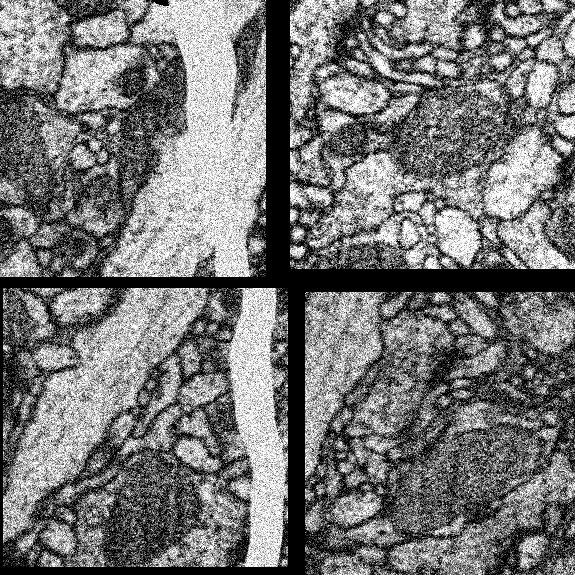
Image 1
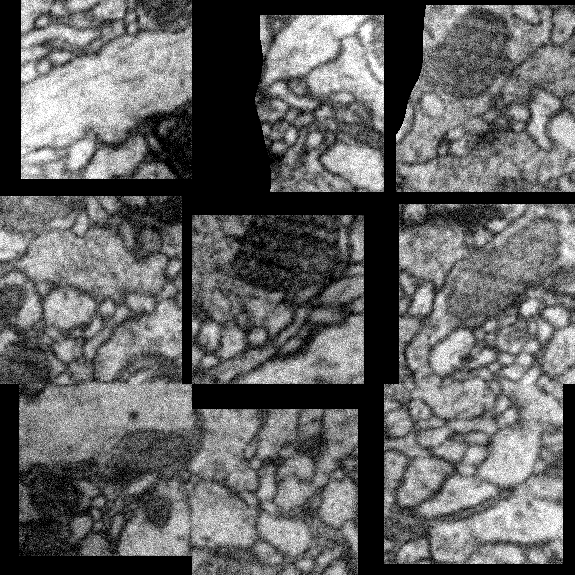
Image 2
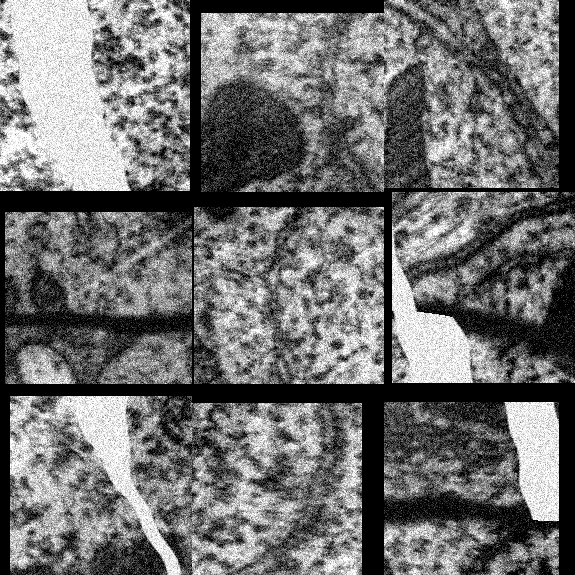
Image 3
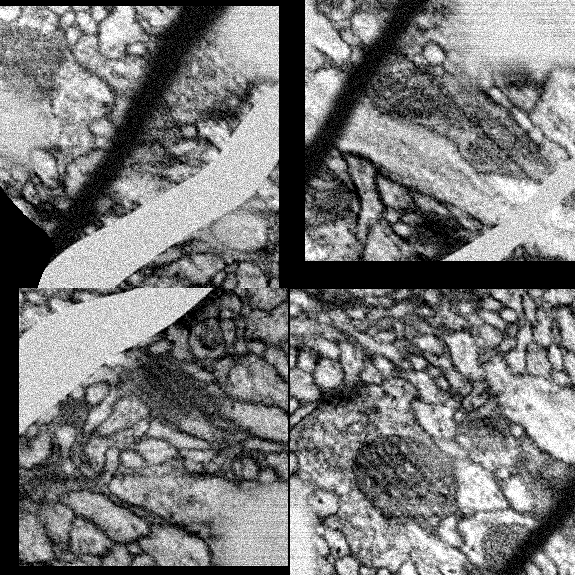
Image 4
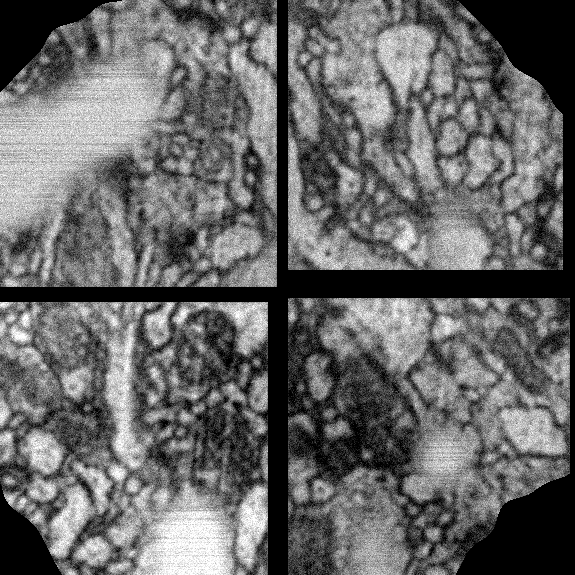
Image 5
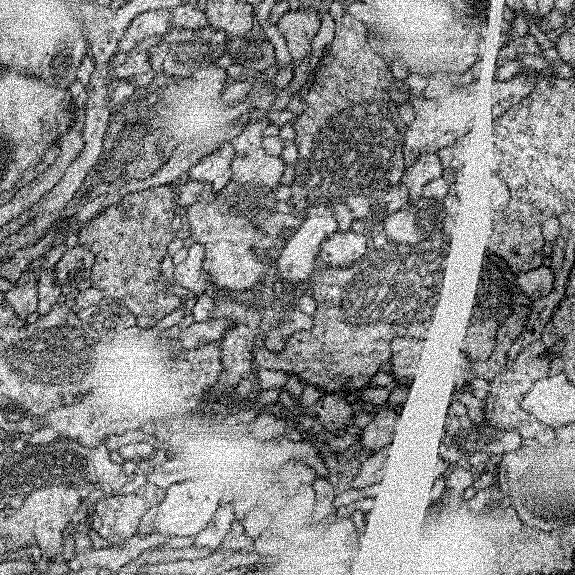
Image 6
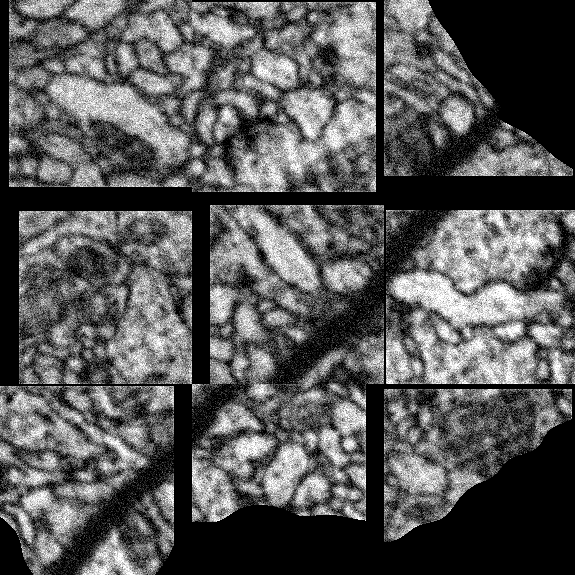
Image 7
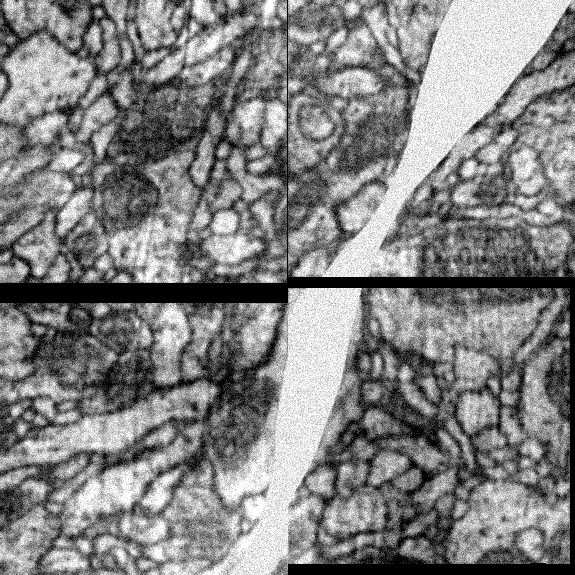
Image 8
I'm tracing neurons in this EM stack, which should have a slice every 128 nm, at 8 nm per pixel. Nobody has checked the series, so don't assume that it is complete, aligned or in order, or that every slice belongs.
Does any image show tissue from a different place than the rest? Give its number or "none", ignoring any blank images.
3

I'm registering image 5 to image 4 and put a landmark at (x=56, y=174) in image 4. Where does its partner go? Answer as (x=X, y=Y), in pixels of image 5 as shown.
(x=553, y=459)

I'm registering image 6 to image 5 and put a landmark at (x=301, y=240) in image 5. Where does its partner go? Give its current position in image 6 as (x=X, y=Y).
(x=238, y=319)

